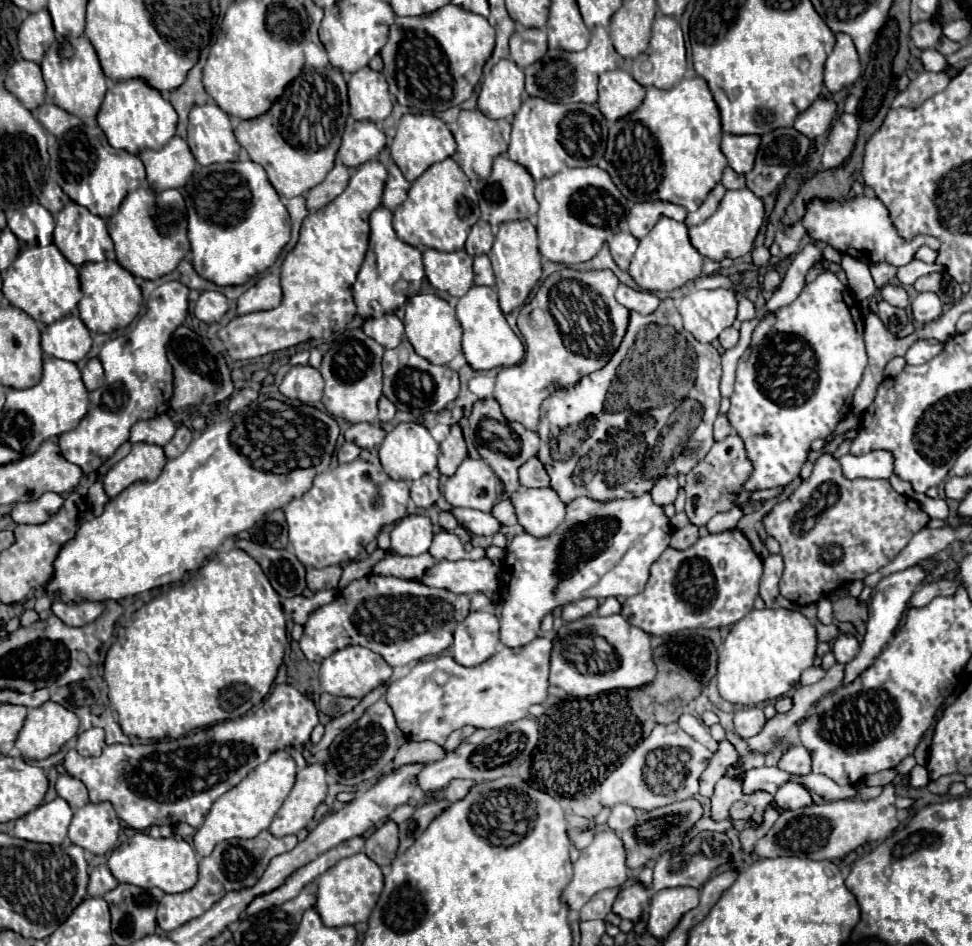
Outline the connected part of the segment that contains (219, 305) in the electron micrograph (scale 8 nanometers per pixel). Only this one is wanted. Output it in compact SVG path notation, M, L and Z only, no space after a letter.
M206 290L200 294L194 314L202 322L220 322L228 310L228 300L218 290Z

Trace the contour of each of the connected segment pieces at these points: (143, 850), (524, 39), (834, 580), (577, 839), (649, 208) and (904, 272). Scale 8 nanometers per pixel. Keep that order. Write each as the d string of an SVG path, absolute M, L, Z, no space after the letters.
M136 832L126 846L116 848L108 858L108 868L120 884L132 884L142 888L148 888L148 884L152 884L164 894L186 892L198 880L198 856L186 840L152 838L144 832Z
M520 28L512 34L510 40L510 58L516 62L518 68L526 68L544 56L548 50L546 34L538 28Z
M822 454L814 462L814 470L808 480L804 480L792 496L778 502L762 520L768 536L776 538L782 548L784 558L784 574L780 578L780 594L798 606L816 604L820 598L836 592L840 584L862 580L868 574L880 570L900 550L906 548L910 538L924 528L928 522L928 514L920 510L918 502L898 494L888 480L848 480L842 474L838 458L832 454Z
M590 822L590 830L588 832L578 832L578 830L570 828L570 838L572 838L572 842L574 842L574 846L578 850L586 848L592 842L592 836L594 836L594 822Z
M662 200L634 204L634 208L632 208L630 216L628 216L630 234L636 236L638 240L644 238L662 216L668 216L668 218L674 218L678 222L684 222L686 220L686 210L682 206L676 206L676 204L670 204L670 202L662 202Z
M912 260L912 262L898 268L898 280L902 284L914 284L920 276L926 276L934 270L944 270L944 268L940 268L938 264L924 264L920 260Z

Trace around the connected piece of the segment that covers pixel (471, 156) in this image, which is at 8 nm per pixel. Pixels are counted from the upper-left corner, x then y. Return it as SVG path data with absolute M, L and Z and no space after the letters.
M462 110L458 116L456 124L448 126L454 140L456 140L456 152L452 158L464 170L464 174L476 182L482 178L490 176L492 170L492 160L500 154L504 154L508 150L508 142L510 142L510 124L506 120L490 120L486 118L482 112L478 110Z

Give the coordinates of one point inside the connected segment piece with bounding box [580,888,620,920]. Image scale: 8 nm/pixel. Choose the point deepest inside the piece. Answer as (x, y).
(598, 906)

